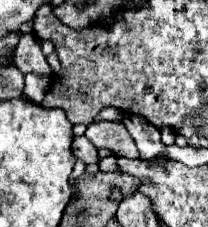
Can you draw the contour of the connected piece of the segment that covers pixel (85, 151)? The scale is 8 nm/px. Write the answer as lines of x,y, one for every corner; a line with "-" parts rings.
78,136
74,138
72,142
72,152
78,160
86,162
86,164
98,164
100,162
100,156
98,156
98,150
90,144
90,140
86,140
86,136

